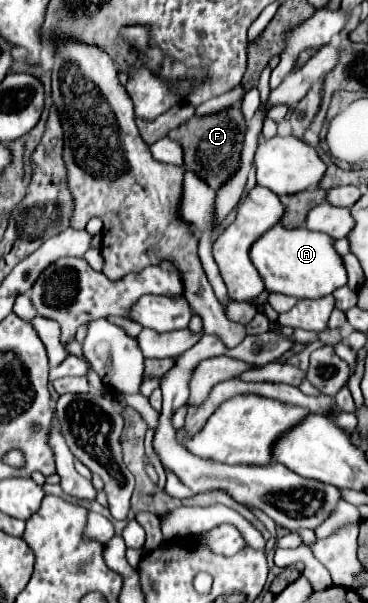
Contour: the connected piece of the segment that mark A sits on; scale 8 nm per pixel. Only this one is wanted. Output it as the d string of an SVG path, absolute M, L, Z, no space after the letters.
M275 224L253 242L249 250L251 262L257 268L265 290L271 294L287 294L295 298L321 298L333 294L347 284L347 272L341 256L333 248L333 238L307 228L285 228Z

